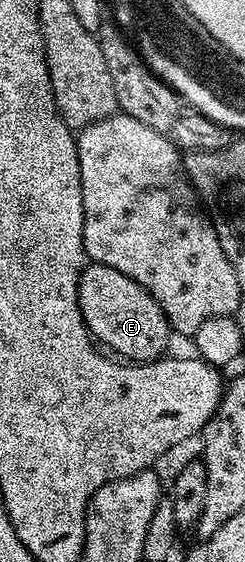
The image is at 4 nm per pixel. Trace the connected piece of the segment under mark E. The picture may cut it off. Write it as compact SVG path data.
M99 262L87 265L78 281L78 303L84 324L90 329L91 338L107 351L115 350L110 352L119 359L129 360L134 364L145 364L156 362L167 353L166 345L169 344L170 338L172 339L170 321L164 316L160 304L156 304L153 296L143 286L136 284L136 280L124 276L124 272L116 272L116 268L108 268Z

